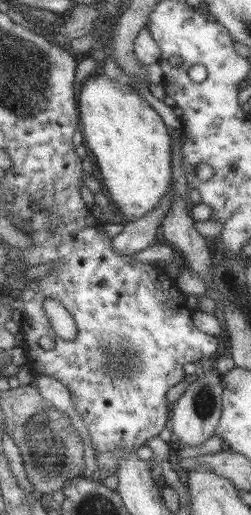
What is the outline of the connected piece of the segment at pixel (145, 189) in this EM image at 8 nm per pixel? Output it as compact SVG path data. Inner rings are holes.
M104 75L90 76L81 83L78 94L78 110L82 142L89 156L96 160L102 176L102 184L109 194L110 202L117 208L125 222L143 218L156 208L167 193L171 182L171 138L169 128L160 116L136 91L122 80L115 81Z

